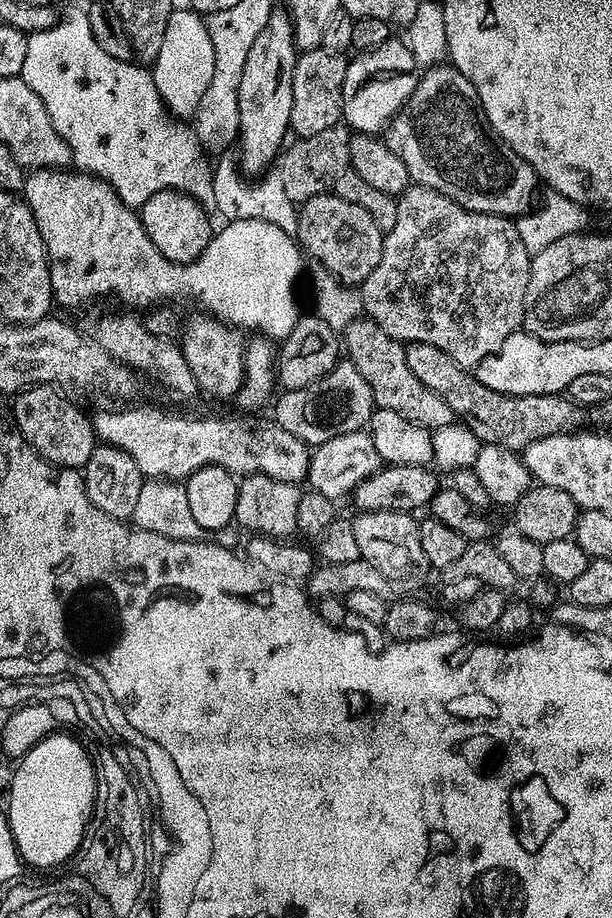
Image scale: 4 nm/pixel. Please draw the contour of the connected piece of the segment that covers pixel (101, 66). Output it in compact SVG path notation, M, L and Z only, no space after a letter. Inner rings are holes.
M83 9L70 10L64 16L62 14L52 28L29 35L28 45L26 46L26 63L22 66L19 77L26 82L26 86L30 86L30 90L34 90L34 94L38 94L38 98L42 98L42 106L46 106L46 114L50 114L50 122L54 126L54 130L58 130L61 138L72 148L72 164L75 167L80 167L77 169L81 173L96 176L99 180L105 180L118 194L118 198L122 198L122 202L127 208L138 210L151 196L159 192L184 192L190 198L197 200L205 210L215 209L214 182L212 181L214 168L210 163L210 156L207 152L204 152L193 129L187 125L185 127L182 125L185 123L173 119L168 109L164 107L162 98L158 94L158 86L147 67L136 62L110 58L110 54L106 54L106 50L102 50L102 46L98 46L98 42L94 42L94 34L90 34L90 22Z

